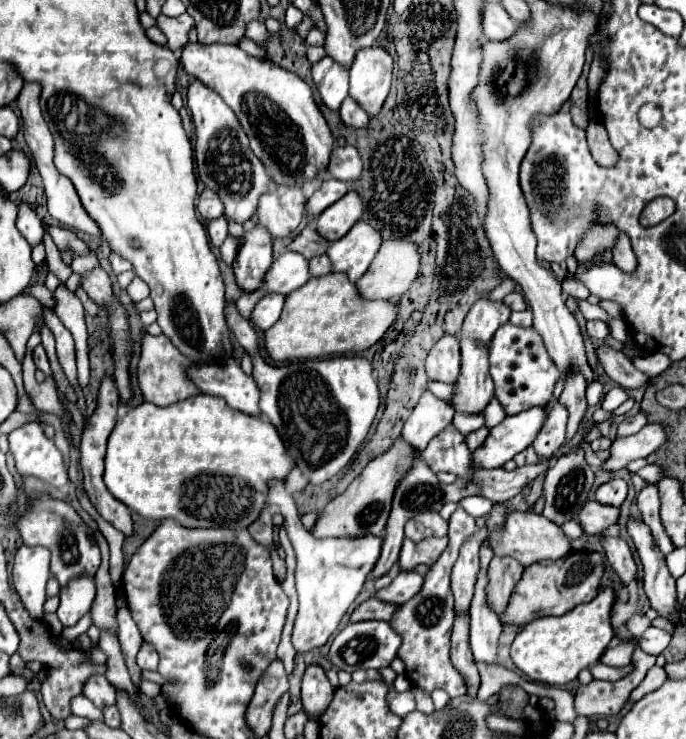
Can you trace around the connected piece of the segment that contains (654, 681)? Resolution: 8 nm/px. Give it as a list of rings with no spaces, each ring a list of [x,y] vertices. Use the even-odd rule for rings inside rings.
[[[652,667],[652,669],[648,671],[648,675],[644,677],[644,681],[642,681],[634,691],[632,691],[630,701],[634,703],[634,701],[642,699],[646,693],[650,693],[650,691],[658,689],[666,679],[668,679],[668,675],[666,675],[666,671],[664,671],[662,667]]]

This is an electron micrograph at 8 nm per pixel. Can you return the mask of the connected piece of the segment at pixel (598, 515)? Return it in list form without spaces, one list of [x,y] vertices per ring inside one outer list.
[[[586,501],[580,513],[576,515],[576,521],[580,523],[582,531],[586,535],[598,535],[608,525],[614,525],[618,521],[618,509],[610,505],[602,505],[598,501]]]

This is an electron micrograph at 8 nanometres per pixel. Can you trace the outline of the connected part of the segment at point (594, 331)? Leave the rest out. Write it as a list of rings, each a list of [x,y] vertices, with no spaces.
[[[588,321],[586,323],[586,333],[590,335],[590,339],[600,339],[604,341],[606,335],[608,335],[608,325],[604,321]]]

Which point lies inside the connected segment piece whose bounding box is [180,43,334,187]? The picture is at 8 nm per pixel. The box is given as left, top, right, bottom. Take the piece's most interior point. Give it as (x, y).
(287, 132)

